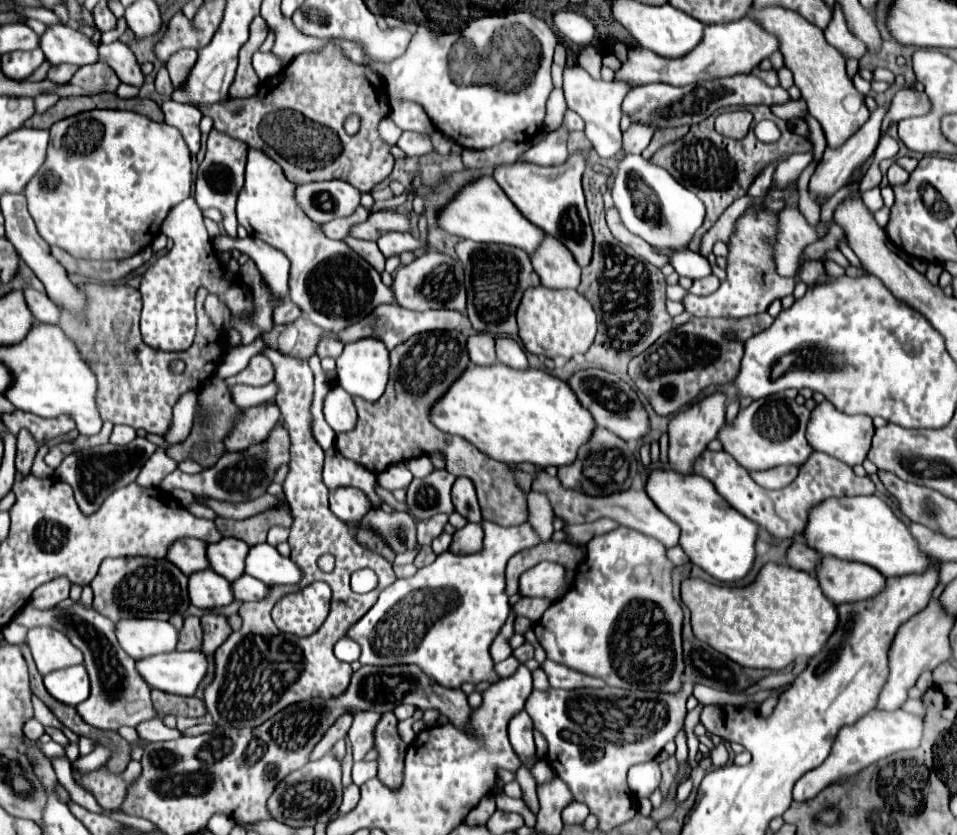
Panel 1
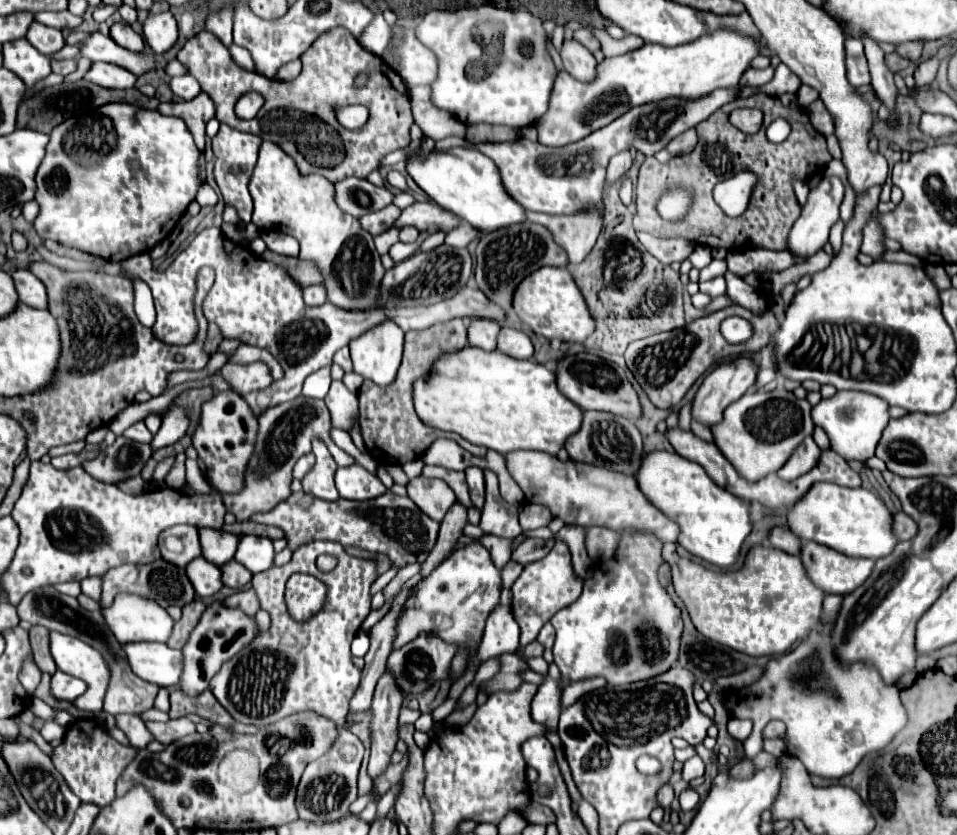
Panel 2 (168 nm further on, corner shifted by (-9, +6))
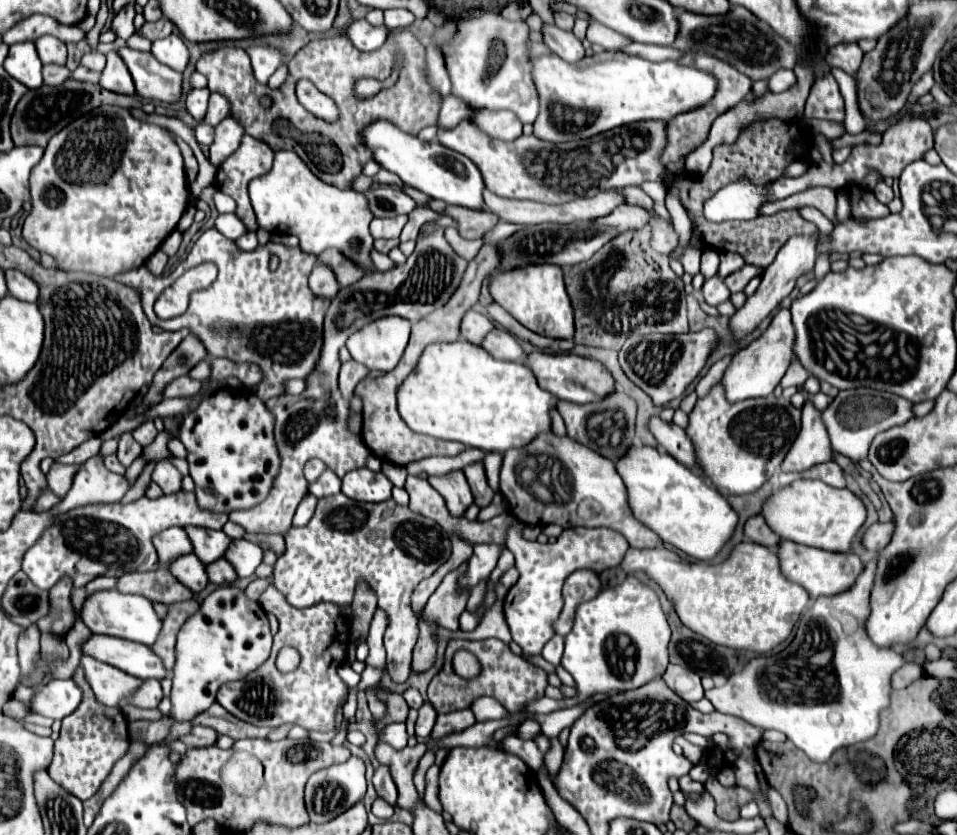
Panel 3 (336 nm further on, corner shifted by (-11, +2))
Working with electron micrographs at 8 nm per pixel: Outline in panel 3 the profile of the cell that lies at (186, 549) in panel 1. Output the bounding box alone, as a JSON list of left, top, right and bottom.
[152,526,192,564]

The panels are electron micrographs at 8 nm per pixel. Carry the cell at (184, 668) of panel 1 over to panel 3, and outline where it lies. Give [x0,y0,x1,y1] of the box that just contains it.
[80,634,166,680]

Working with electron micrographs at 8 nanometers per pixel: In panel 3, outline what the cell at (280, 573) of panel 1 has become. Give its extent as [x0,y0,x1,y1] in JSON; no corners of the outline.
[224,540,262,578]

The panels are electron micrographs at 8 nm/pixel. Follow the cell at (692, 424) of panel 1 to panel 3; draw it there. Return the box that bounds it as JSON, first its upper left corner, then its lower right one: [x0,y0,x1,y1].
[720,308,794,402]

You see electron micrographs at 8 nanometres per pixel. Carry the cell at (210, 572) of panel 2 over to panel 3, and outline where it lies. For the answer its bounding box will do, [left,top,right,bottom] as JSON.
[168,554,208,592]

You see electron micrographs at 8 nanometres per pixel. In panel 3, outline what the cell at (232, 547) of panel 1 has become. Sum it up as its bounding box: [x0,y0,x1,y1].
[184,526,232,564]

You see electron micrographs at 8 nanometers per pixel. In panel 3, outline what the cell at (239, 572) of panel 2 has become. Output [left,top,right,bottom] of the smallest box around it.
[206,558,236,584]

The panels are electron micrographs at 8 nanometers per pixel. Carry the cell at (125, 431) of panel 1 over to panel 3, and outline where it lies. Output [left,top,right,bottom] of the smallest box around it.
[132,422,158,446]

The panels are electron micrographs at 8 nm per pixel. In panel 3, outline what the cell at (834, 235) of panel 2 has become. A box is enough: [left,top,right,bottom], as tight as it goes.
[792,188,836,222]

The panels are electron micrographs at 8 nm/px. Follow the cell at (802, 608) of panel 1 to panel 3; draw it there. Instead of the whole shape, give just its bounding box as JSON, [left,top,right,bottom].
[622,542,808,654]

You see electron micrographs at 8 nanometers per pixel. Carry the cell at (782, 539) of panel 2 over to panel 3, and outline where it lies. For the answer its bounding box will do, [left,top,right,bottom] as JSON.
[744,514,780,552]

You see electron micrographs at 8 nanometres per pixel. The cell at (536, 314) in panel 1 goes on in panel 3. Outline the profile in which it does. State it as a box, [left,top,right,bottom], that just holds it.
[488,264,574,338]

